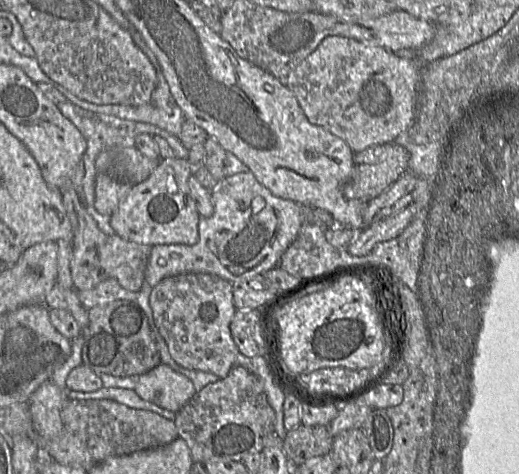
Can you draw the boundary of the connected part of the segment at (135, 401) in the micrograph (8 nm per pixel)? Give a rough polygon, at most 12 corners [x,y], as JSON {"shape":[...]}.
{"shape":[[133,389],[66,391],[71,400],[112,400],[171,421],[176,413],[141,399]]}

